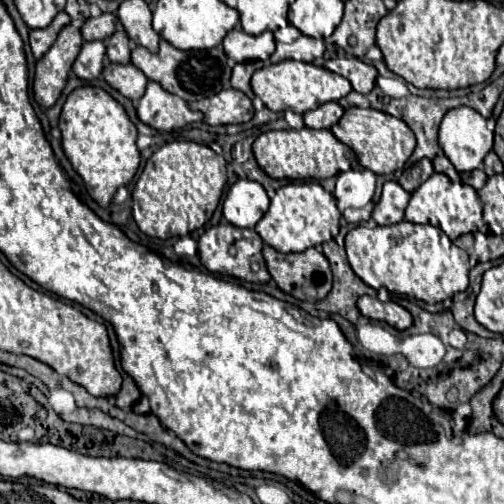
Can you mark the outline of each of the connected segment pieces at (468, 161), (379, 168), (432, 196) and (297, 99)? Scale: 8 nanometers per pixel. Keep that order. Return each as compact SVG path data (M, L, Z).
M470 107L450 109L440 123L438 137L440 137L440 147L442 147L444 155L452 161L452 165L456 167L458 173L482 169L482 161L484 161L486 153L492 151L492 141L494 141L494 133L488 129L488 121Z
M350 107L348 111L344 111L342 119L330 127L330 131L336 135L336 139L354 149L362 167L374 171L376 175L388 175L396 169L402 169L416 147L416 137L412 135L412 129L402 119L378 109Z
M434 173L412 193L412 199L406 207L406 219L410 223L430 223L434 227L440 227L452 241L464 233L486 229L482 221L482 203L476 191L470 185L452 183L442 173Z
M286 59L286 61L280 61L280 63L258 69L252 75L252 89L270 111L286 111L286 109L290 109L290 111L302 115L302 113L306 113L310 109L320 107L322 103L342 99L344 95L348 95L352 91L352 85L350 85L348 79L328 71L326 67Z

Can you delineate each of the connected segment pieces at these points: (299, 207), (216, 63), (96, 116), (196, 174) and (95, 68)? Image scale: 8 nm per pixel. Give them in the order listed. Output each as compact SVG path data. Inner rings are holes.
M302 181L302 183L288 183L276 191L270 201L270 209L264 217L256 223L256 233L262 237L264 243L274 247L280 253L294 253L306 251L308 247L320 247L330 237L338 235L342 213L338 211L336 197L328 193L322 185Z
M160 41L160 51L154 55L146 47L136 47L132 51L132 63L152 81L160 83L168 93L174 93L182 97L186 103L212 97L220 93L222 89L230 87L230 75L232 67L228 63L228 57L222 47L214 47L208 51L180 51L172 47L168 41Z
M78 87L68 95L62 107L60 131L64 153L76 173L84 179L88 195L100 207L108 207L116 189L128 185L140 165L140 151L136 147L138 131L124 107L100 87Z
M194 141L166 143L164 147L154 151L152 157L146 161L144 171L132 189L132 201L140 205L140 211L134 211L134 221L138 229L150 237L170 239L178 235L188 235L190 231L200 229L212 217L212 213L218 207L224 185L226 185L226 165L208 145L200 145Z
M86 41L72 69L80 79L92 81L100 77L104 67L104 57L106 57L106 45L102 41Z

